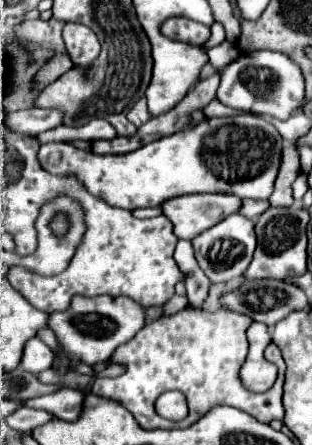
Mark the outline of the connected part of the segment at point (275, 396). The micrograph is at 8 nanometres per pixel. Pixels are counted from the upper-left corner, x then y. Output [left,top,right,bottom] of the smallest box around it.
[91,307,285,429]

